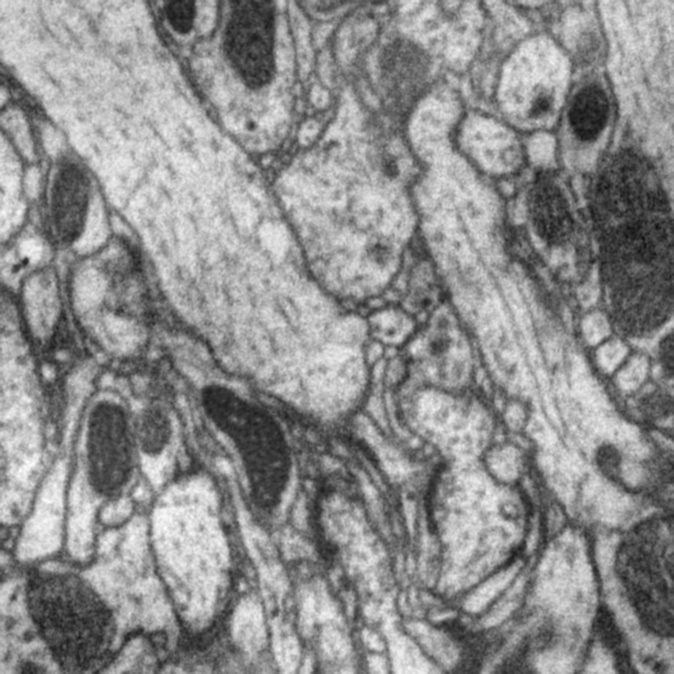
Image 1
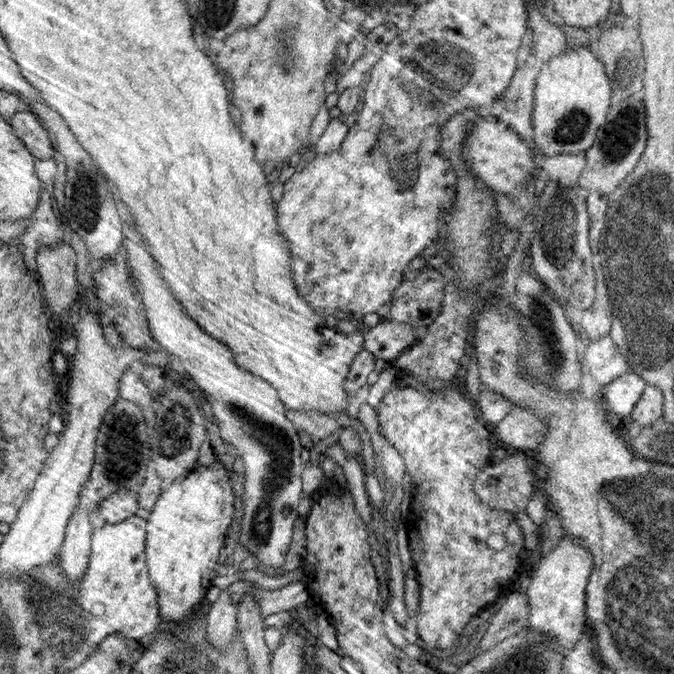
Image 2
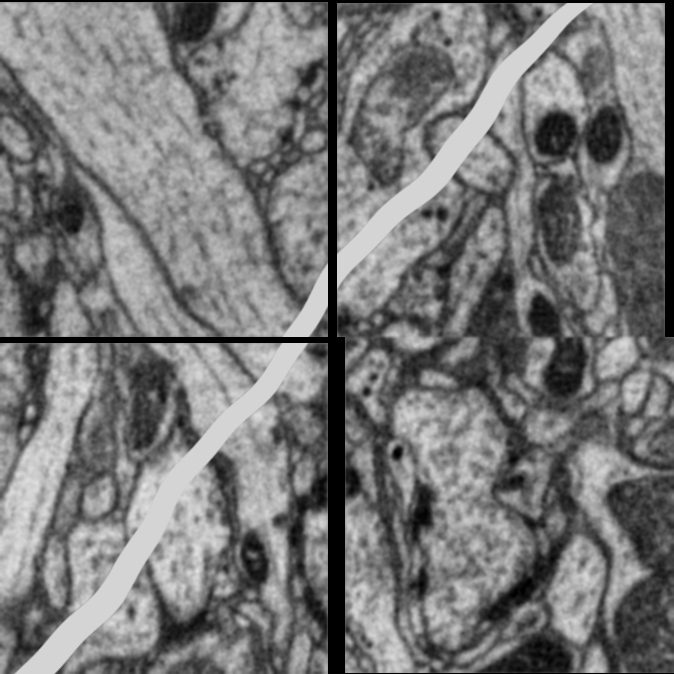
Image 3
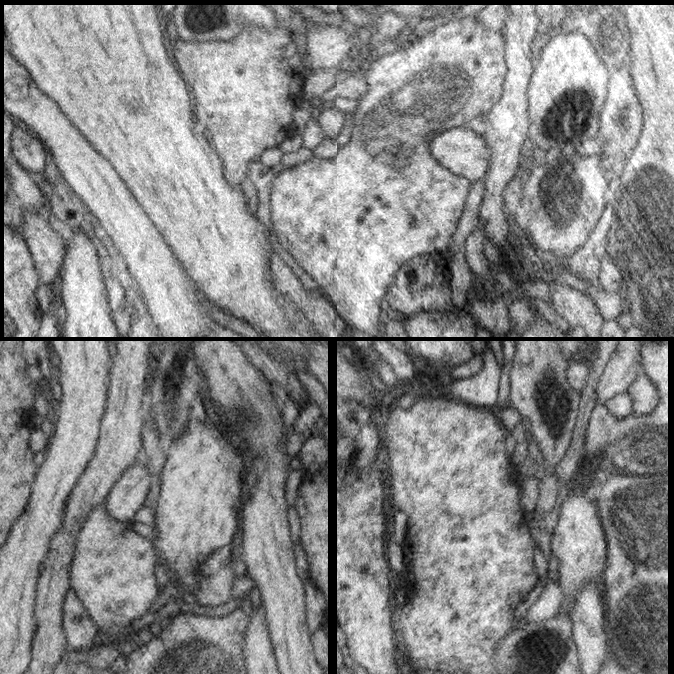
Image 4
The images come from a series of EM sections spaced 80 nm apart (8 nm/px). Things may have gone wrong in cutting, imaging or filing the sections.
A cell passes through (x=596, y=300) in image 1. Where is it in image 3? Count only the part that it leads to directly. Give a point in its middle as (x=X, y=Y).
(x=597, y=321)

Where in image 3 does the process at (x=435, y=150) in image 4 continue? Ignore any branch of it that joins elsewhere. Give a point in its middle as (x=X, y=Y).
(x=475, y=157)

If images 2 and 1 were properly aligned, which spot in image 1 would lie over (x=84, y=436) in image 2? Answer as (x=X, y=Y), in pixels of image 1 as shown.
(x=73, y=437)

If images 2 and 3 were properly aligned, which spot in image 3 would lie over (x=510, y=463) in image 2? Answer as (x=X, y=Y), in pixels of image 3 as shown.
(x=524, y=466)

